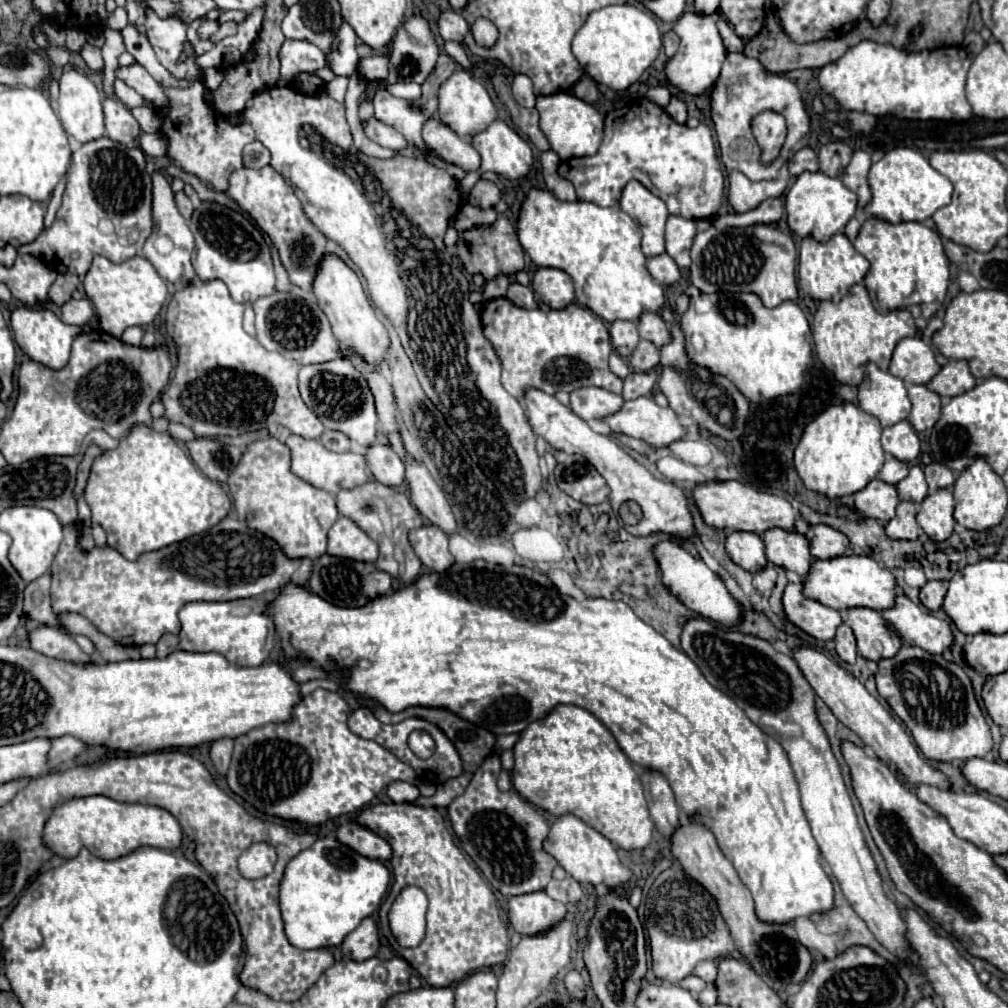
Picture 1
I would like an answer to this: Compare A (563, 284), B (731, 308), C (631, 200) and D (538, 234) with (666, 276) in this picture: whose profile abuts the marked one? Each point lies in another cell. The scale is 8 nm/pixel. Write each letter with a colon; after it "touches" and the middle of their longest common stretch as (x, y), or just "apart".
A: apart
B: apart
C: touches (656, 255)
D: touches (651, 275)

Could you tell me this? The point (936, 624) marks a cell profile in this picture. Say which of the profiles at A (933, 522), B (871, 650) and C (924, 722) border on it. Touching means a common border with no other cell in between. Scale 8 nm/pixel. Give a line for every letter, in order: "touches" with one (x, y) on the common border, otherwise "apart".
A: apart
B: touches (892, 627)
C: touches (922, 649)

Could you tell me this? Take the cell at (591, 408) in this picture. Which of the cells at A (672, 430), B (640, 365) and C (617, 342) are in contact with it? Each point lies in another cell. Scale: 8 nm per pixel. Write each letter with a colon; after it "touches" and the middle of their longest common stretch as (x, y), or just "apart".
A: touches (614, 411)
B: apart
C: apart

